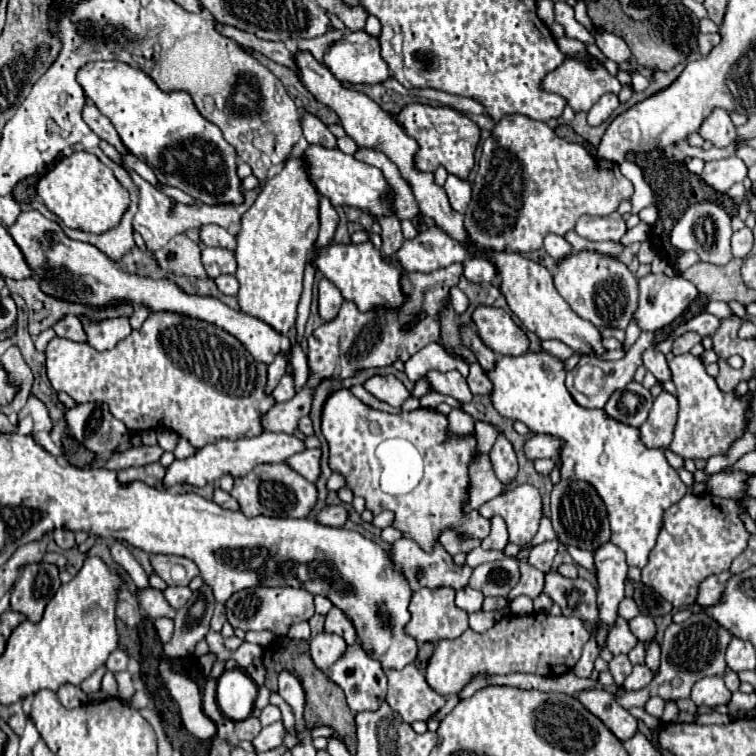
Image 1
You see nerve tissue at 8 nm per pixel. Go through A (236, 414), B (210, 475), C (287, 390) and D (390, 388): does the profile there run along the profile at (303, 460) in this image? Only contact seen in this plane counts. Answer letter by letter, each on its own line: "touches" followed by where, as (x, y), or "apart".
A: apart
B: touches (295, 453)
C: apart
D: apart

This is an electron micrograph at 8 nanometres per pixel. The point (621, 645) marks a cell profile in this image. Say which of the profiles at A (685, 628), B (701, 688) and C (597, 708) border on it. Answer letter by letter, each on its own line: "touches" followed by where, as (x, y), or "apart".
A: apart
B: apart
C: apart

